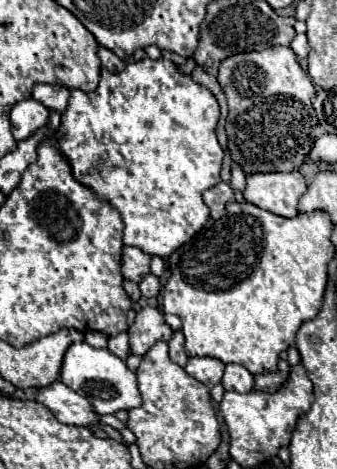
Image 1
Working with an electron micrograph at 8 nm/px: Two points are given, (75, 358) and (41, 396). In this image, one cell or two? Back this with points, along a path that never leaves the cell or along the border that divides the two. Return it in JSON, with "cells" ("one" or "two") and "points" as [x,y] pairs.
{"cells":"two","points":[[59,380],[78,393],[80,397],[87,399],[94,413],[97,413],[99,416]]}

